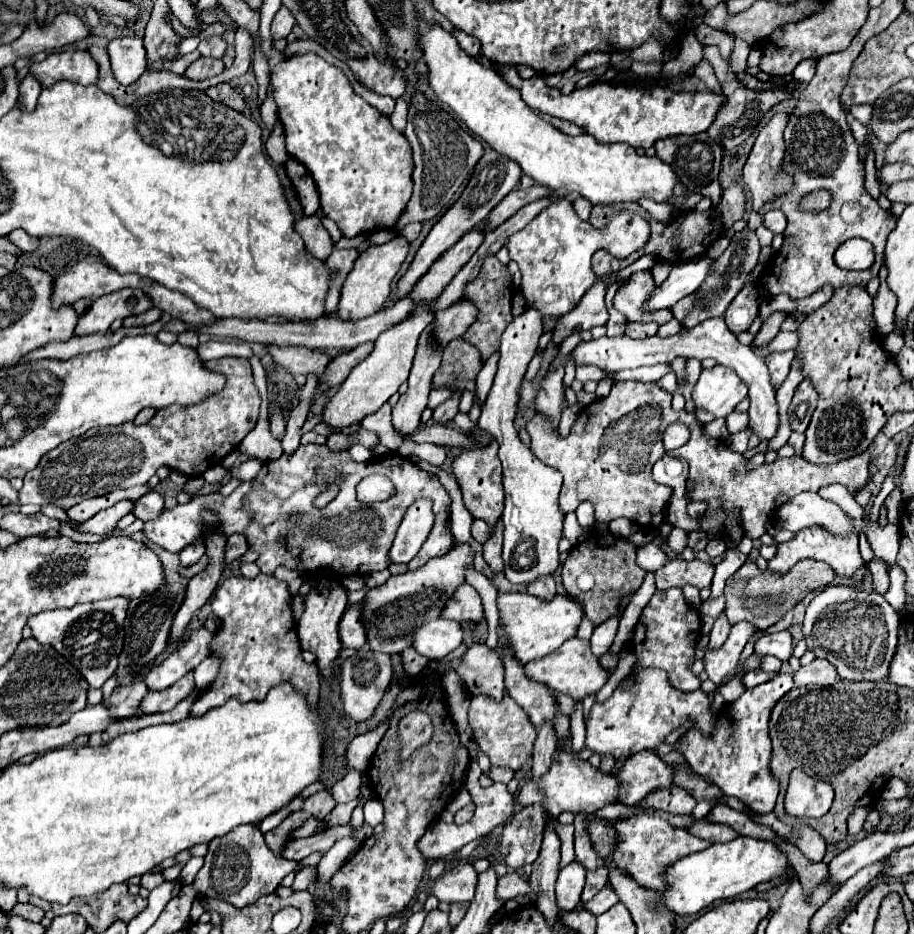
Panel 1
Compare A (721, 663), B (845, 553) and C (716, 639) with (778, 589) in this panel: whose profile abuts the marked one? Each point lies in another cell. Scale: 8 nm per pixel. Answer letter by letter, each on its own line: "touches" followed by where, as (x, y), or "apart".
A: touches (747, 622)
B: touches (800, 560)
C: touches (726, 618)

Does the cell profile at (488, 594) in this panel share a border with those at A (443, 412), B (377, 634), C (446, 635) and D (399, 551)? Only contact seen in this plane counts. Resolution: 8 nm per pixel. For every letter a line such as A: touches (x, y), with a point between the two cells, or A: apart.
A: apart
B: touches (466, 574)
C: apart
D: apart

